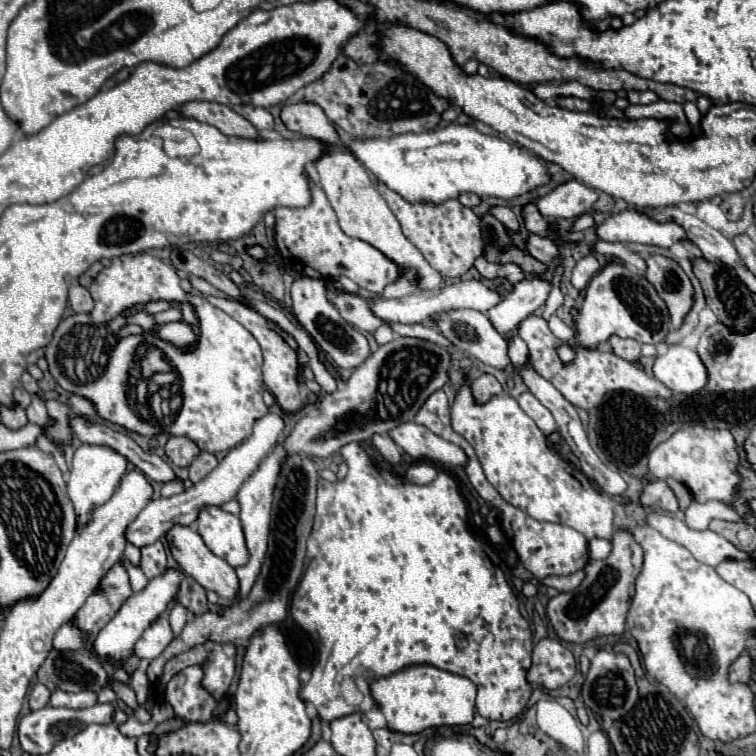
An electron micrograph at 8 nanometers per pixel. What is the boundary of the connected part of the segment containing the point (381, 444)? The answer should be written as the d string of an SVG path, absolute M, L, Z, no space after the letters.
M374 435L372 437L372 445L380 451L380 455L388 463L392 463L392 465L400 463L400 449L398 449L398 445L388 435Z

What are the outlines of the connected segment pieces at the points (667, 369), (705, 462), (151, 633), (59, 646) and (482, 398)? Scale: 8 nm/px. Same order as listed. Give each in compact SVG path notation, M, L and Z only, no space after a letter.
M672 345L654 363L654 375L674 393L698 393L708 383L708 371L694 349Z
M702 425L690 427L690 429L680 429L674 433L668 441L658 445L650 453L648 461L648 471L658 477L674 477L676 481L684 483L696 501L708 501L708 499L718 499L722 503L732 503L734 489L738 485L738 475L734 473L734 467L738 463L738 453L734 447L734 437L726 429L708 429Z
M158 617L158 619L142 633L142 637L136 641L134 653L136 653L140 659L152 661L152 659L156 659L156 657L166 649L166 645L168 645L172 639L174 639L174 635L172 635L172 631L170 631L168 619Z
M66 623L58 629L58 633L54 635L54 649L56 651L66 651L66 649L84 649L82 643L82 635L78 633L78 629L72 623Z
M482 375L478 377L472 385L472 395L474 395L474 403L476 405L484 405L486 401L490 401L492 397L502 393L502 385L492 377L492 375Z

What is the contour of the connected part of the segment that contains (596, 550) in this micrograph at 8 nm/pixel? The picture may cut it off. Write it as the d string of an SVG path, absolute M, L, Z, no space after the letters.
M590 539L590 559L606 559L612 551L612 541L610 539Z

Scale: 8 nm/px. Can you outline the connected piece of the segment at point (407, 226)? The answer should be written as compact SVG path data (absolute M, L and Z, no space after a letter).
M376 183L376 185L378 185L378 193L386 199L388 207L396 215L396 219L400 221L404 237L420 249L424 259L442 277L458 279L468 269L472 269L474 259L478 259L482 255L484 235L482 235L482 223L470 207L464 207L458 199L448 199L438 205L434 205L434 203L408 203L398 193L388 189L384 183Z

